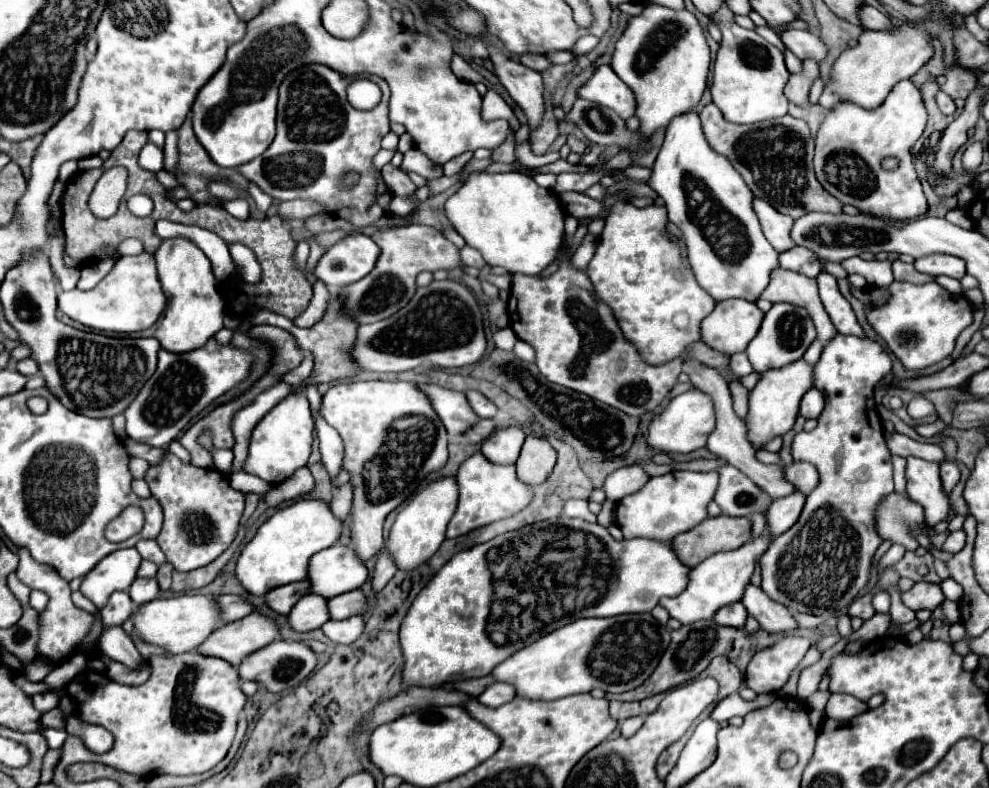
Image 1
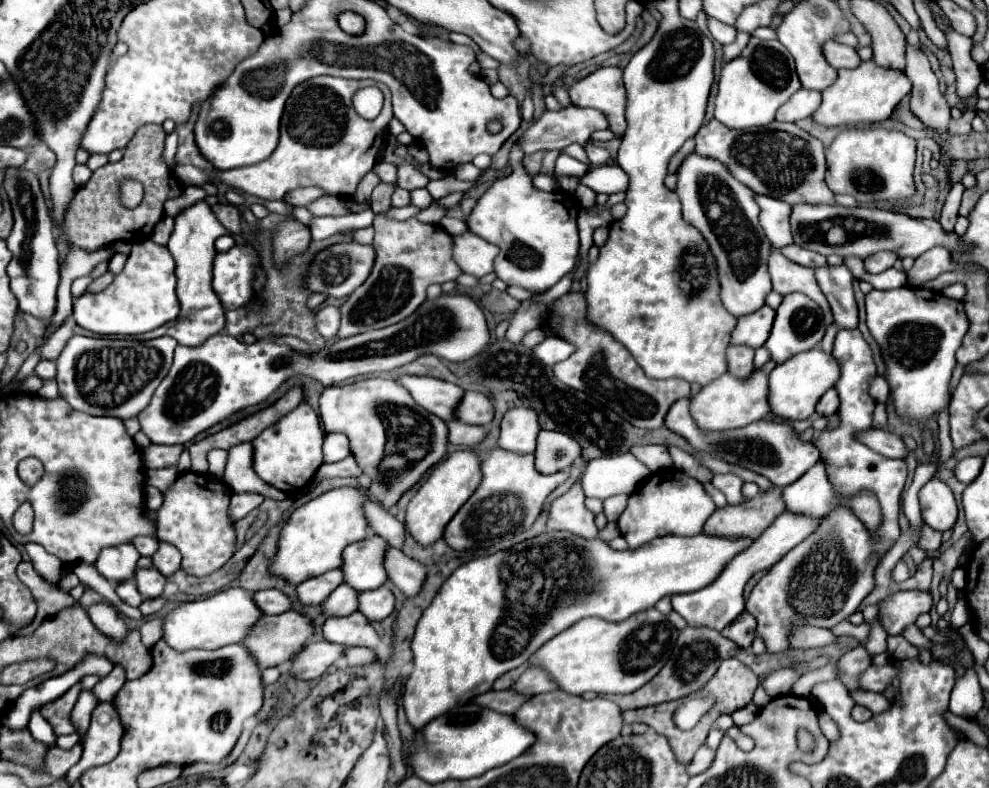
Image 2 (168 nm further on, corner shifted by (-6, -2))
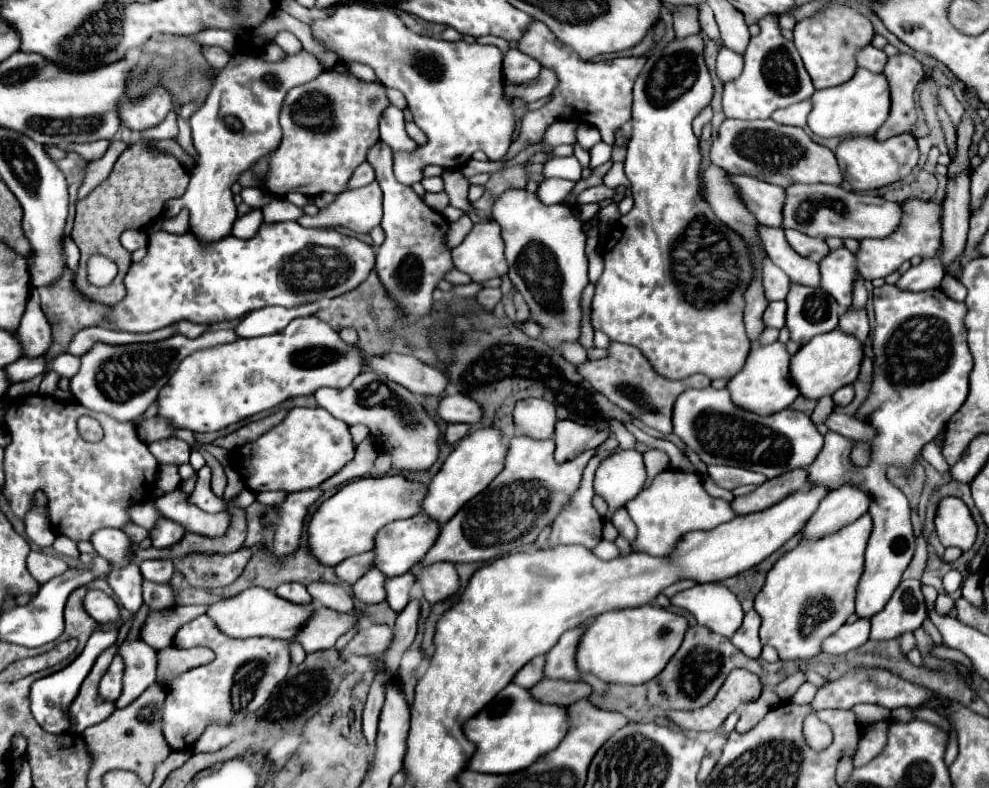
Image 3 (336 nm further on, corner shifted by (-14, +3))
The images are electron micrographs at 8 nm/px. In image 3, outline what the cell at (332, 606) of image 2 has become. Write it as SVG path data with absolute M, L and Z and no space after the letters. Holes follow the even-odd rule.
M372 568L368 570L368 574L364 574L354 586L352 586L352 594L356 600L364 602L364 604L378 604L384 600L384 582L386 582L386 576Z

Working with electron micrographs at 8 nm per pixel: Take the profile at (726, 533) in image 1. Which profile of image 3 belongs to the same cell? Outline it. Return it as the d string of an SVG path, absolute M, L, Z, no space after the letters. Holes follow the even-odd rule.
M792 470L784 476L766 480L762 486L758 486L754 492L746 494L746 496L738 496L730 502L732 510L738 516L744 514L752 514L752 512L762 512L770 506L774 506L776 502L782 502L784 498L788 498L788 494L794 494L796 490L802 490L808 482L808 474L806 470Z

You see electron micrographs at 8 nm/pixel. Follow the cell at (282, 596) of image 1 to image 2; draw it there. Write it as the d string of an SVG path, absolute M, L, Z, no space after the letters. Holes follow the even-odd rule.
M332 569L324 575L318 575L316 579L308 579L296 587L298 599L306 605L318 605L322 603L338 585L344 583L342 569Z

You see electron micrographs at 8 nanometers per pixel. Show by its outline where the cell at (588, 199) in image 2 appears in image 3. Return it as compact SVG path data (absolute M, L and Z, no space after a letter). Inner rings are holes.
M614 162L614 166L604 176L604 186L608 186L608 188L628 186L628 178L624 176L624 164L622 162Z

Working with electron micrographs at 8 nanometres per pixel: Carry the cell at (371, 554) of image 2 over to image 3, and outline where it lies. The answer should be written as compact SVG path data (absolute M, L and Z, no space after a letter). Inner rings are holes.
M416 514L406 520L390 522L374 538L374 554L376 554L374 568L378 568L382 574L386 574L386 578L394 578L394 576L408 572L414 564L418 564L424 558L424 554L436 542L438 532L440 532L440 526L426 514Z

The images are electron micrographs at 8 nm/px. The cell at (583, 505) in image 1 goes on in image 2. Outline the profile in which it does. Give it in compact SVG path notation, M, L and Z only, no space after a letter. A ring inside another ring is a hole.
M574 483L566 493L552 499L546 525L550 531L568 531L582 539L598 537L594 515L584 507L584 491L578 483Z

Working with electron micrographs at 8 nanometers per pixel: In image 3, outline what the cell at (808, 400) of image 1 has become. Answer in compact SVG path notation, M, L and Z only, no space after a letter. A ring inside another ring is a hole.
M844 386L844 388L838 388L834 394L832 394L832 400L836 406L848 406L854 398L854 388L852 386Z

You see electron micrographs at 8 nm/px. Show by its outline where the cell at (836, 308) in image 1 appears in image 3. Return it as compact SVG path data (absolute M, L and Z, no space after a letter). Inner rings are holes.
M846 248L832 250L828 258L820 262L820 286L830 296L834 296L834 300L842 308L852 306L852 290L856 276L858 276L856 256Z

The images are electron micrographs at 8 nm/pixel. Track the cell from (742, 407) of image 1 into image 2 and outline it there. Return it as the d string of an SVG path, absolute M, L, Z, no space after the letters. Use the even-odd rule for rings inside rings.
M690 399L676 401L670 407L664 425L670 431L674 431L680 437L684 437L696 451L718 455L726 463L750 469L750 471L770 479L778 487L786 487L790 483L794 483L812 465L816 465L816 461L820 459L820 451L816 449L814 441L802 441L800 435L788 423L756 421L756 423L750 423L750 425L746 425L742 429L730 429L730 431L722 431L722 433L704 433L696 425L696 421L690 417Z

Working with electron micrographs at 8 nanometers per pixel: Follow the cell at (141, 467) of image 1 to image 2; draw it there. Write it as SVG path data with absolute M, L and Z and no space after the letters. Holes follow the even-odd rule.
M148 445L144 449L144 465L148 469L154 469L154 467L170 467L170 465L176 465L178 463L178 455L182 453L182 447L184 445Z

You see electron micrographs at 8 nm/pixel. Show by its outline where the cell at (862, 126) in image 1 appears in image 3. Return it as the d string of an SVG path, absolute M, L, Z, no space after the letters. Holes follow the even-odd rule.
M900 134L884 142L876 140L874 136L856 136L856 138L846 138L840 142L840 146L836 148L836 158L844 174L844 180L850 182L850 186L856 192L866 192L866 190L888 186L908 176L918 164L920 152L918 152L916 138L912 134Z

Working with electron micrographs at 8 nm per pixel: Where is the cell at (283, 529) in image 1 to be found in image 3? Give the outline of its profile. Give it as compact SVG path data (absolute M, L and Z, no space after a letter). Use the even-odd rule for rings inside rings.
M388 474L382 478L358 478L340 486L334 496L322 502L308 522L308 544L312 556L324 562L324 566L336 566L350 556L372 550L376 532L388 522L418 514L422 510L420 504L424 496L426 488L422 484L408 482L398 474Z

